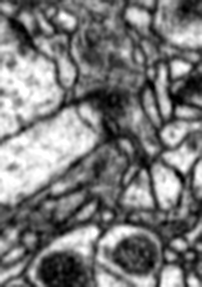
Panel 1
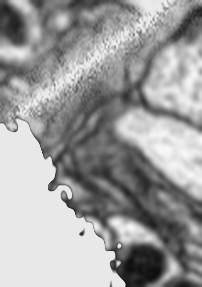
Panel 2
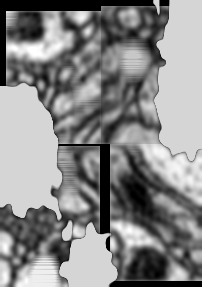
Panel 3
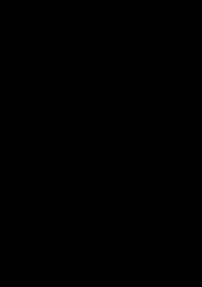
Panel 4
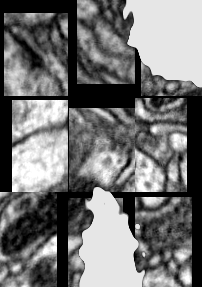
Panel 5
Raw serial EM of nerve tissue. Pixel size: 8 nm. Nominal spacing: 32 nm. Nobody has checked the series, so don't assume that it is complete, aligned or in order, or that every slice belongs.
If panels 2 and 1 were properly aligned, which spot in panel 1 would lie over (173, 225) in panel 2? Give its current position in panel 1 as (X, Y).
(33, 232)

